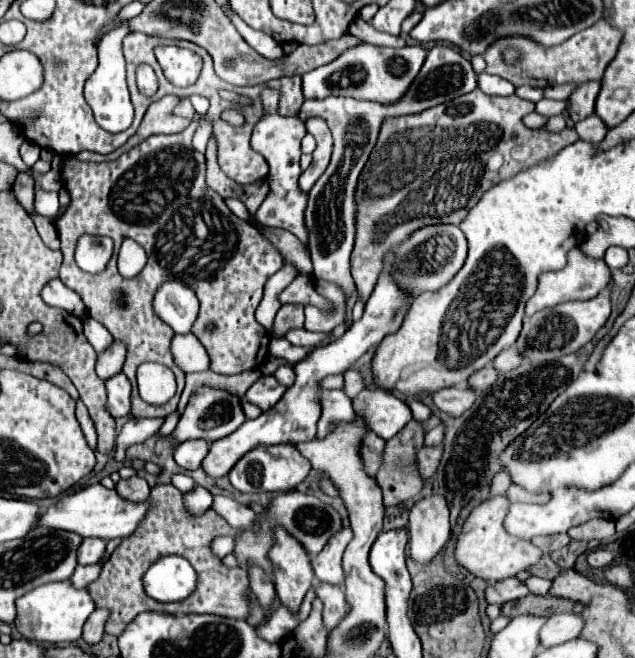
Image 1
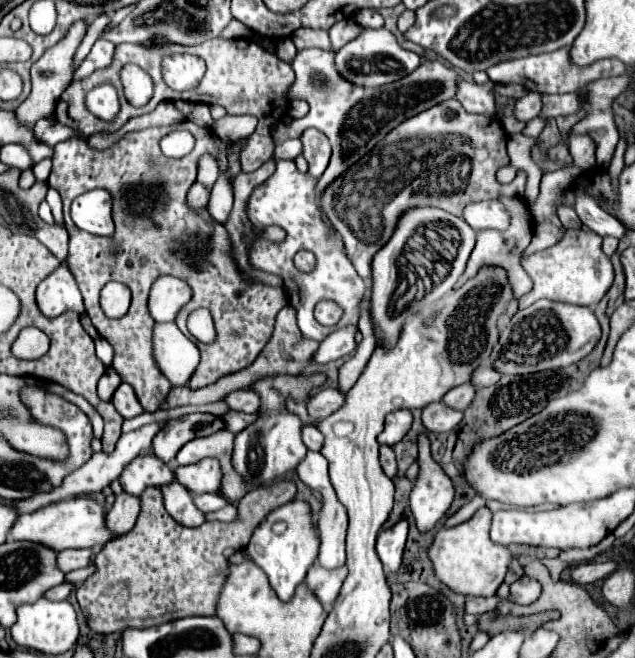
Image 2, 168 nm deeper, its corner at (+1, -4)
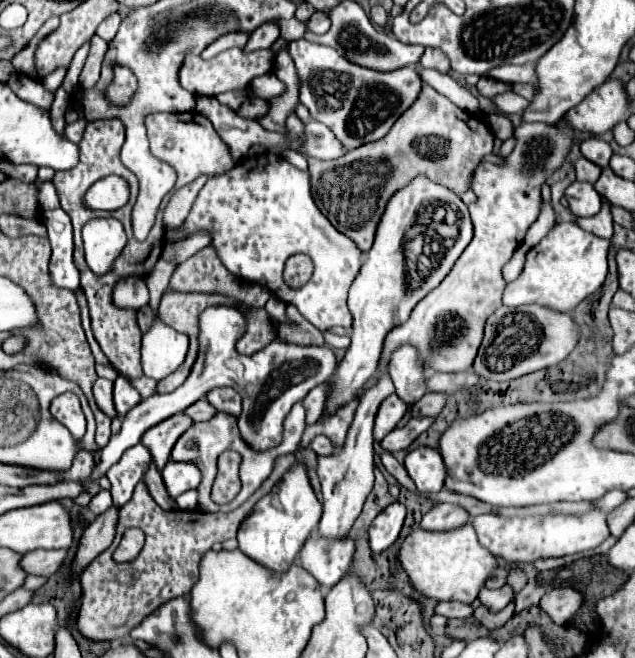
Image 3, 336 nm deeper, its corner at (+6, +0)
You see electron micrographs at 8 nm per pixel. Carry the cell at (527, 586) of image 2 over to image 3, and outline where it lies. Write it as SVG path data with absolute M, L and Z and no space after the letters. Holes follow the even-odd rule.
M503 585L501 589L483 589L479 595L479 603L487 607L491 613L501 611L509 601L513 601L513 589L509 585Z

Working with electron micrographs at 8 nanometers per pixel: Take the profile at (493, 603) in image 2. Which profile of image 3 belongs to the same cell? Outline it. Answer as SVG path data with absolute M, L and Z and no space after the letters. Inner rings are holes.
M457 601L437 603L437 607L435 607L435 615L443 615L447 619L467 619L471 613L473 613L471 605L463 605Z

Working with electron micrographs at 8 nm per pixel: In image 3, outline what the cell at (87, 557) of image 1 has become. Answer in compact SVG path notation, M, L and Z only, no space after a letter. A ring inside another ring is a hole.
M45 549L29 551L29 553L25 553L21 557L21 569L25 569L27 575L49 577L61 567L65 555L67 555L65 549L57 549L57 551L45 551Z

